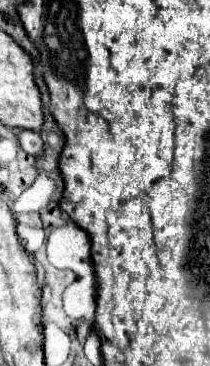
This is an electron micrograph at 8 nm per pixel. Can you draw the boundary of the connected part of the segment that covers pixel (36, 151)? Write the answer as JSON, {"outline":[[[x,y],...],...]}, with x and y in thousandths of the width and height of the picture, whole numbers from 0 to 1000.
{"outline":[[[100,358],[90,363],[90,391],[110,402],[119,418],[176,429],[176,423],[205,423],[205,380],[186,374],[186,363],[167,358]]]}

